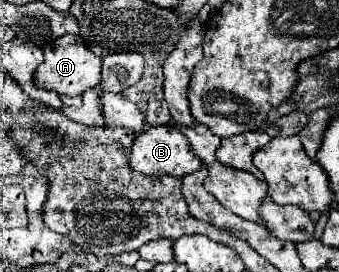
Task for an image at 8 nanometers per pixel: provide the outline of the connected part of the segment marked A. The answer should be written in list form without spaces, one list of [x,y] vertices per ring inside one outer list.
[[[65,34],[63,38],[49,42],[43,48],[43,56],[43,64],[39,64],[33,74],[35,86],[43,90],[57,92],[59,96],[81,96],[87,88],[93,88],[101,82],[101,58],[97,58],[77,34]]]

